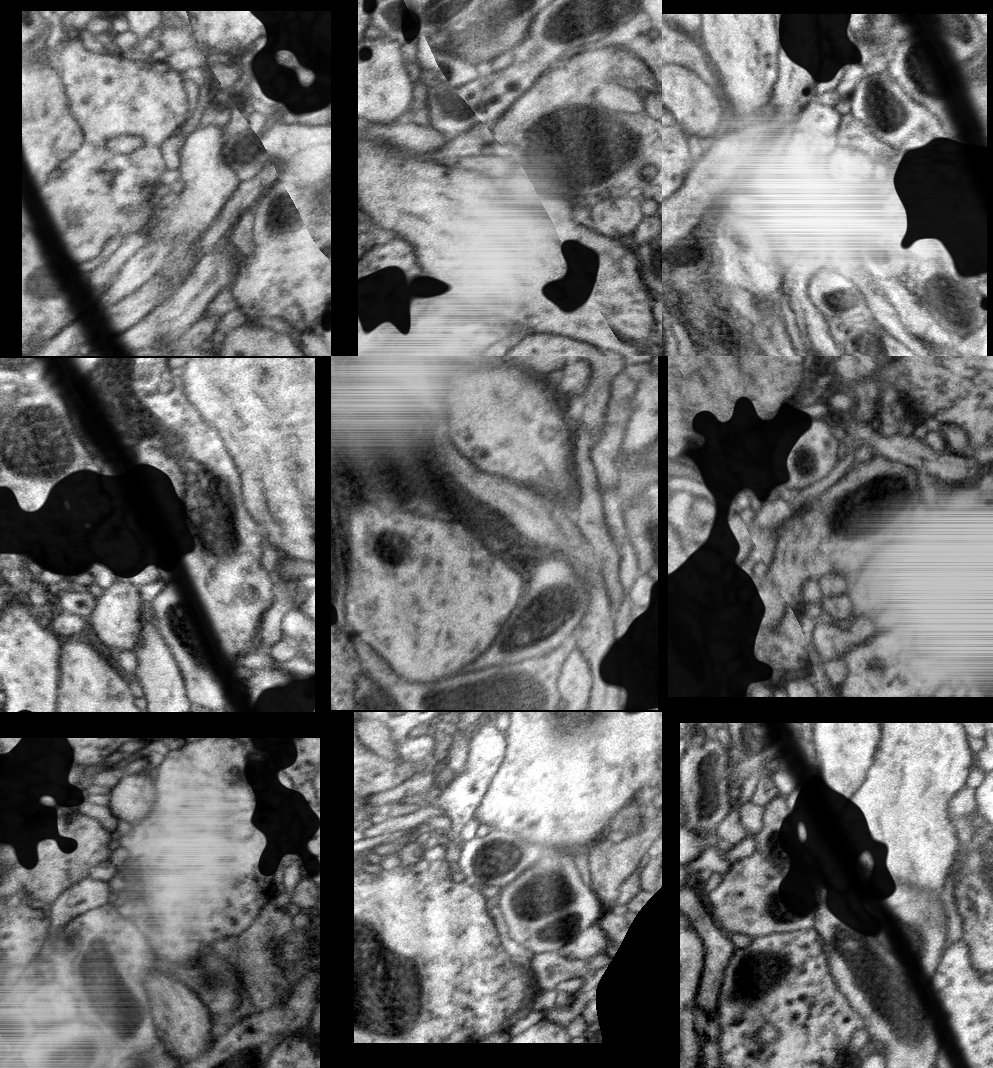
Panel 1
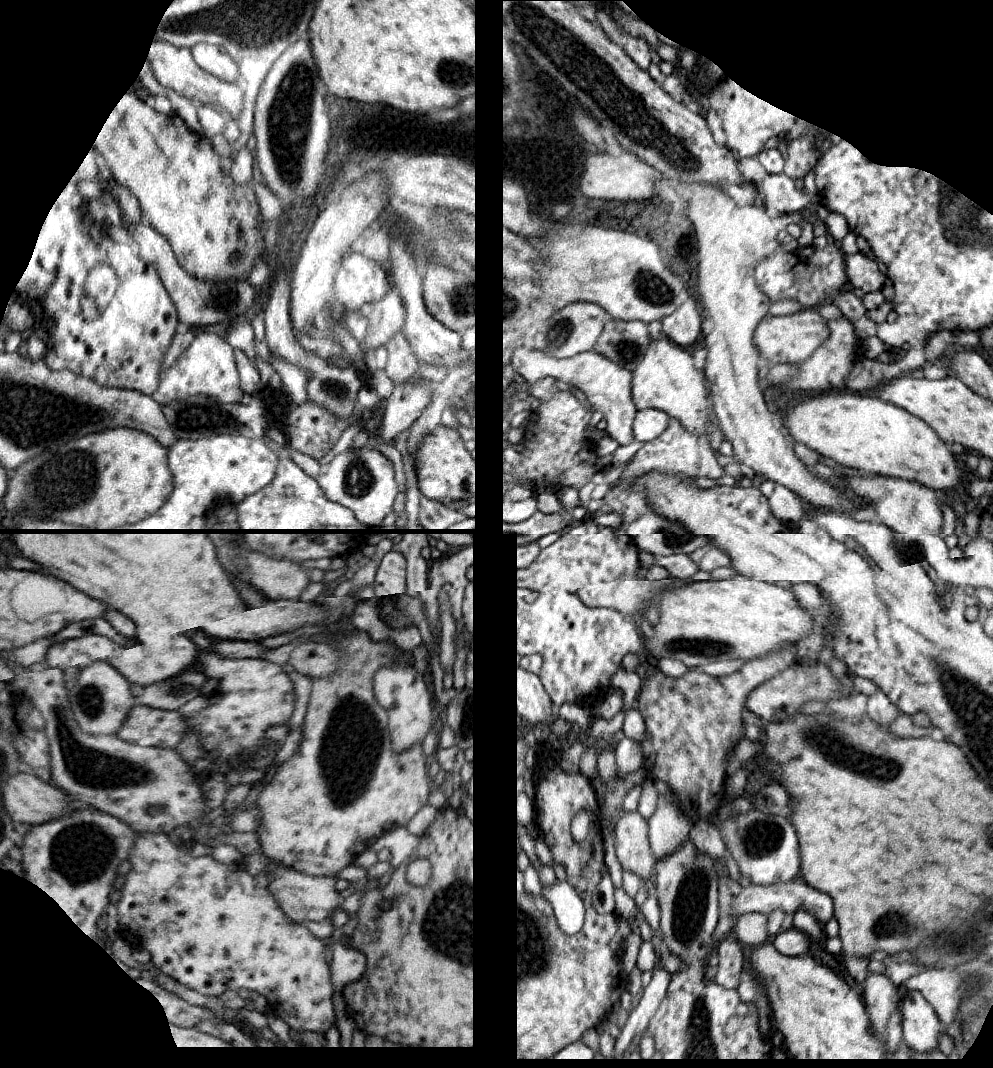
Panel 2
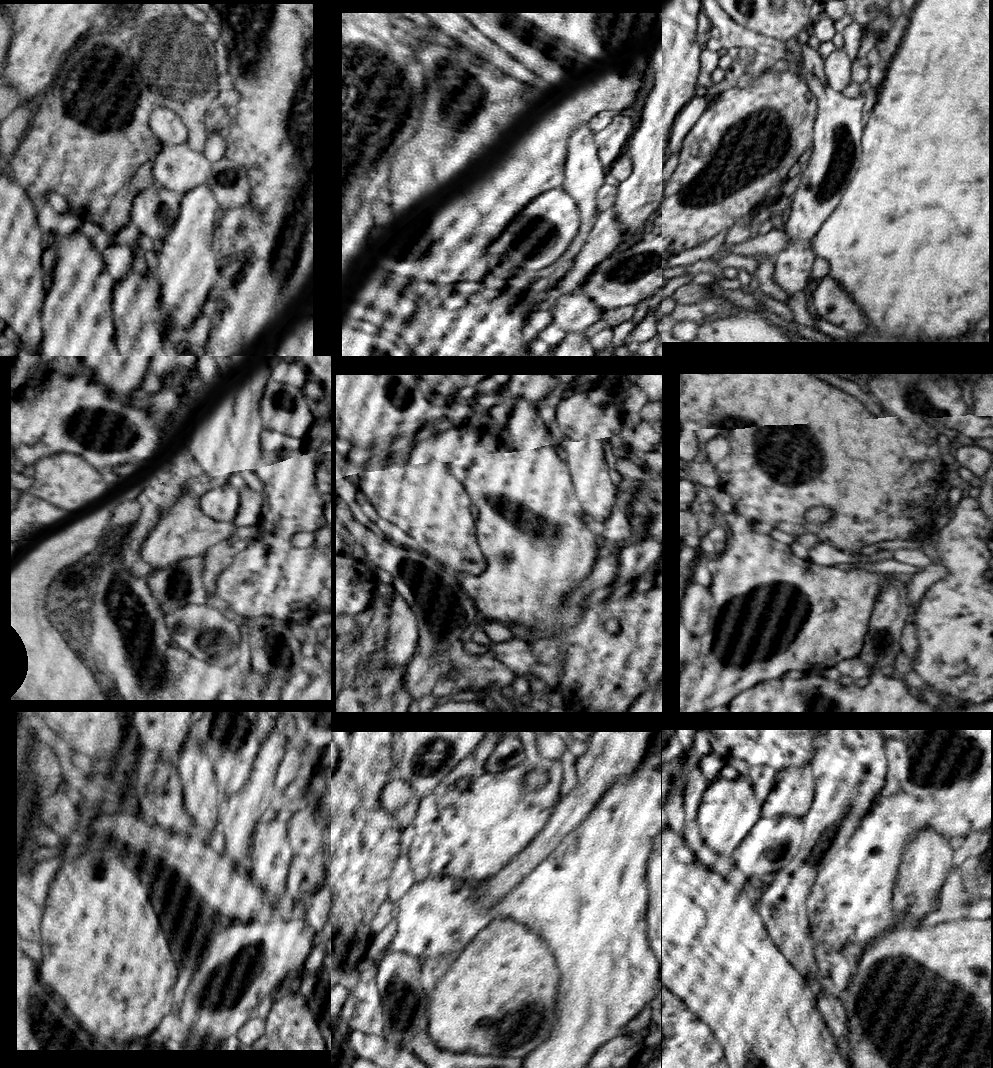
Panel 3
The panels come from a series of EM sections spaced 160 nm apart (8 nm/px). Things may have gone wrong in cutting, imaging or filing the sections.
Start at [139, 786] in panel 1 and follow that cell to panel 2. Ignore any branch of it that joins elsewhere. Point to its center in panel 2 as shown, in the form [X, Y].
[302, 898]

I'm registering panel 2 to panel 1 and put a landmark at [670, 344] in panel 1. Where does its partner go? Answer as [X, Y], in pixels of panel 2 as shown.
[642, 162]

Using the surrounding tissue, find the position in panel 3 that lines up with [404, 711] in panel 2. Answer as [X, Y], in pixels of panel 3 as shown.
[699, 599]

